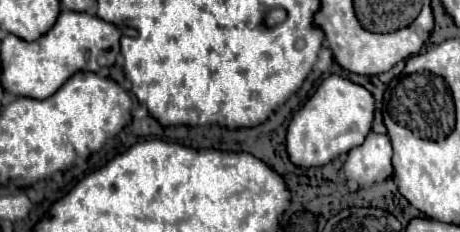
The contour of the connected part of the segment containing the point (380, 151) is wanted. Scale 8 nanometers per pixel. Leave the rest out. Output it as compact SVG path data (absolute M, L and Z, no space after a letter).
M370 133L362 145L348 153L344 163L344 173L348 179L358 181L358 185L370 185L374 181L392 175L392 143L388 135Z

